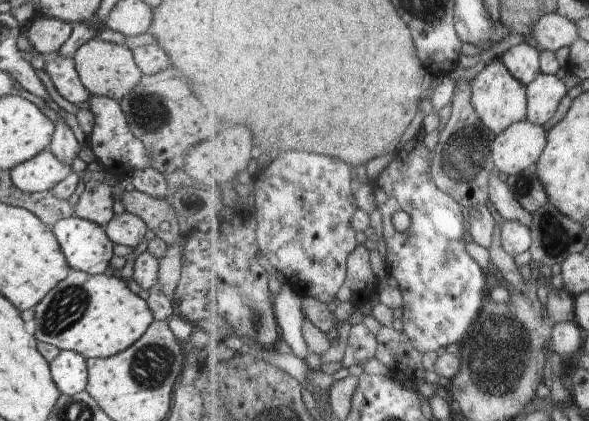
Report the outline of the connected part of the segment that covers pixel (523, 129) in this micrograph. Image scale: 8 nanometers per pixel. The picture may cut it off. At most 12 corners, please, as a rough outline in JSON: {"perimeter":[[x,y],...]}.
{"perimeter":[[527,119],[498,136],[493,154],[507,177],[537,165],[548,128]]}

